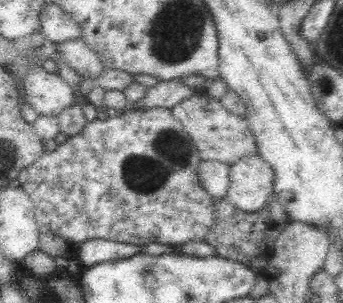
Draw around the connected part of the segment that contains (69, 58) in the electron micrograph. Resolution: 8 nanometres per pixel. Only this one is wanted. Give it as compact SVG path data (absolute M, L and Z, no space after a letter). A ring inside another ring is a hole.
M83 38L55 44L56 54L64 65L71 67L82 79L90 77L96 83L105 69L97 54L83 41Z

